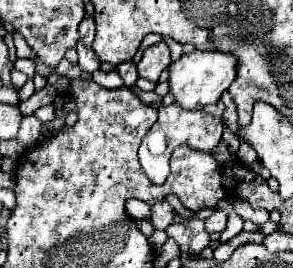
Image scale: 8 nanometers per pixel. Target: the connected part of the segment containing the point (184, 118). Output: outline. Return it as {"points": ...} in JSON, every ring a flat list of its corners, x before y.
{"points":[[163,106,159,108,159,120,151,126,151,130,145,134,141,148,139,148,139,162,143,170,151,176,155,184,163,184,167,178,167,162,171,152,177,146,189,146,193,150,211,152,223,134,223,122,221,118,215,118,211,114,205,114,203,110,183,110,179,106]]}

